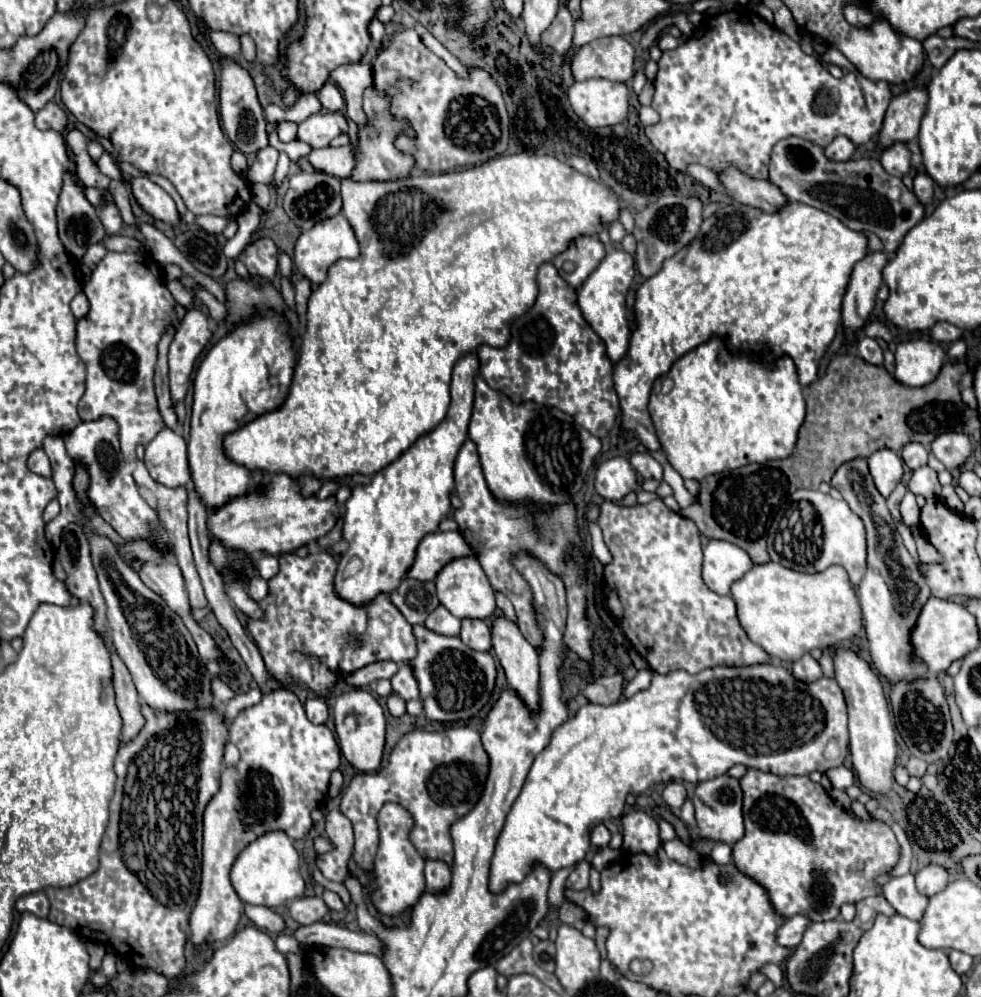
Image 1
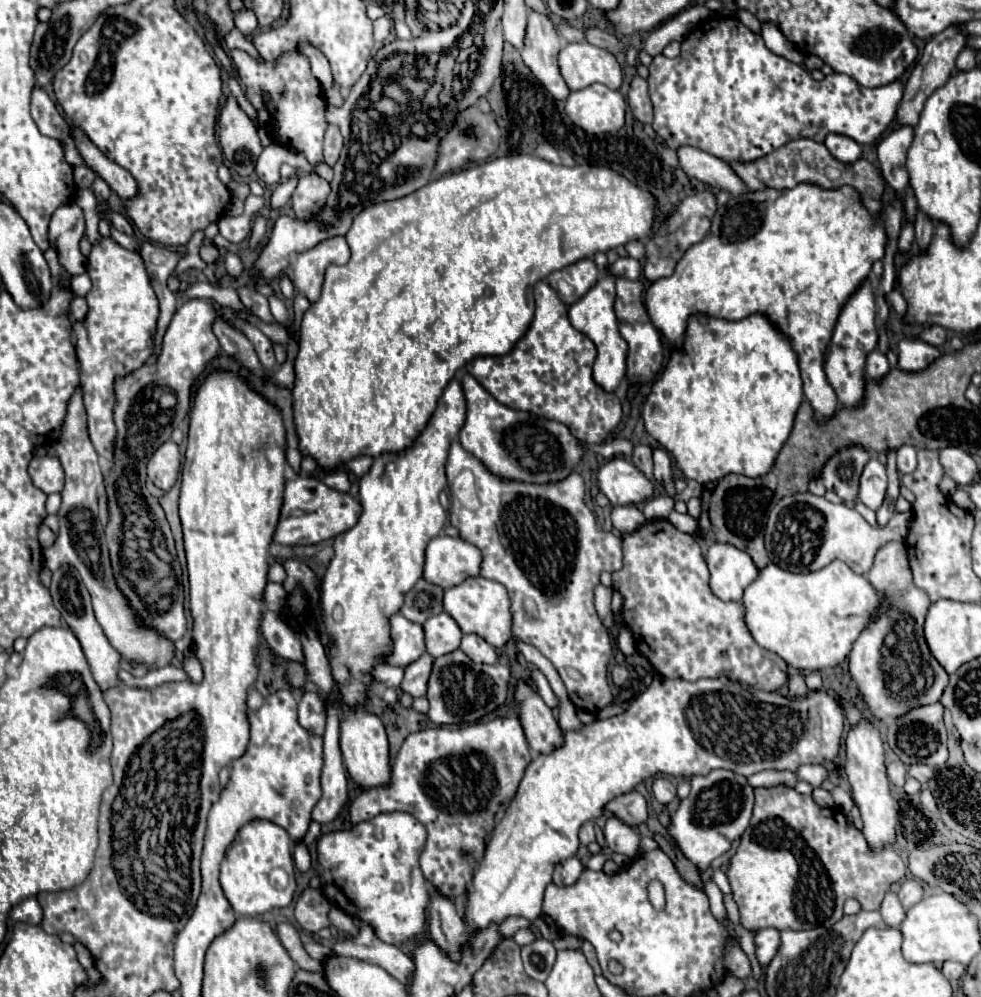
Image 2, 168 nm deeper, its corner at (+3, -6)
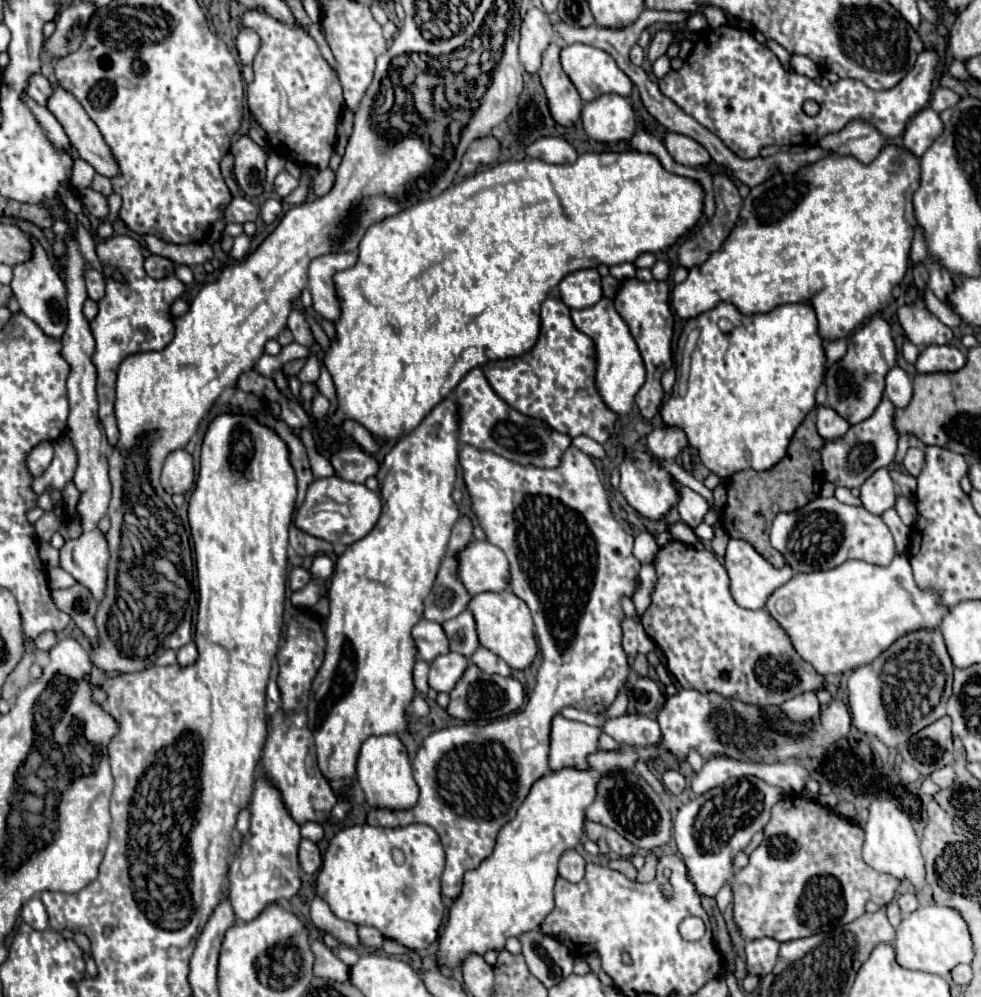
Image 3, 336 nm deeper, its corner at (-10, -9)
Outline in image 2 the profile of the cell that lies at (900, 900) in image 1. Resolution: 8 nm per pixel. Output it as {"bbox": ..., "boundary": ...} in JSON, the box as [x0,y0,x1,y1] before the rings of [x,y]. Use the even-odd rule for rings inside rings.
{"bbox":[881,892,905,928],"boundary":[[[895,892],[885,894],[883,904],[881,904],[881,916],[883,916],[885,924],[891,928],[897,928],[901,924],[901,918],[905,918],[905,910]]]}

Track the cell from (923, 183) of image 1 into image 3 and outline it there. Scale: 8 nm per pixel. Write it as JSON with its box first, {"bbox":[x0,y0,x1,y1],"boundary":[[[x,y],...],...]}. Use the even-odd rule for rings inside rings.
{"bbox":[924,257,954,301],"boundary":[[[926,257],[924,265],[926,265],[928,273],[930,273],[930,285],[928,285],[928,287],[936,293],[936,297],[938,297],[940,301],[944,301],[946,295],[948,295],[948,293],[952,291],[952,287],[954,287],[950,271],[946,271],[946,269],[944,269],[936,259],[932,259],[932,257]]]}

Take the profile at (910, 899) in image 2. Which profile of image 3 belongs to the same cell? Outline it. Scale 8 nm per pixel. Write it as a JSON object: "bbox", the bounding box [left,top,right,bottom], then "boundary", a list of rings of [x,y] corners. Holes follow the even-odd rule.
{"bbox":[898,891,920,913],"boundary":[[[910,891],[910,893],[904,893],[904,895],[900,895],[900,899],[898,899],[898,905],[900,905],[902,913],[912,913],[912,911],[916,911],[916,909],[920,907],[920,901],[918,901],[918,895]]]}

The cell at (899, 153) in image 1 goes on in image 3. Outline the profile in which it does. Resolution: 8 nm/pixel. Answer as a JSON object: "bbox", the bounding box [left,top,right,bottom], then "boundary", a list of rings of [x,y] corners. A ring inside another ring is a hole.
{"bbox":[902,107,942,159],"boundary":[[[930,107],[922,109],[906,127],[902,139],[904,139],[904,149],[908,149],[912,155],[916,155],[918,159],[922,157],[922,153],[932,145],[932,141],[942,133],[942,121],[938,117],[936,111],[932,111]]]}

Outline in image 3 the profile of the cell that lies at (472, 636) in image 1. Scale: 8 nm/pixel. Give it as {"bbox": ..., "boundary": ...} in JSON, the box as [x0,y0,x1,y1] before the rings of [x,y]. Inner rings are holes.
{"bbox":[472,645,512,677],"boundary":[[[482,645],[476,649],[472,661],[474,661],[482,671],[486,671],[486,673],[498,673],[498,675],[504,675],[504,677],[512,673],[512,669],[506,665],[506,661],[502,661],[498,655],[494,655],[490,649],[486,649],[486,647],[482,647]]]}

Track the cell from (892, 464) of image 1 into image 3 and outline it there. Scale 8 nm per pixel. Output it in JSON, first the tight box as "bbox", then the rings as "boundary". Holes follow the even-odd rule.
{"bbox":[860,469,896,515],"boundary":[[[878,469],[872,477],[864,481],[860,487],[860,499],[862,507],[868,509],[872,515],[882,515],[886,509],[894,507],[896,493],[894,493],[894,481],[890,477],[888,469]]]}

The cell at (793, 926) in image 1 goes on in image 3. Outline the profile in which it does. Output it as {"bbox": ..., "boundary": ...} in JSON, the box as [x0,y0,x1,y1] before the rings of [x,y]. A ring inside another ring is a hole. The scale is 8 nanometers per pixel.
{"bbox":[746,937,780,977],"boundary":[[[762,937],[762,939],[754,939],[746,945],[746,967],[750,975],[756,977],[764,977],[768,975],[776,961],[778,961],[778,949],[780,943],[774,941],[772,937]]]}

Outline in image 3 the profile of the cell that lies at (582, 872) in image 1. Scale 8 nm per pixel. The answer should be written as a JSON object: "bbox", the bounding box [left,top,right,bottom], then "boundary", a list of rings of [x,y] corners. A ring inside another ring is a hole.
{"bbox":[558,851,586,883],"boundary":[[[566,851],[560,857],[558,873],[560,873],[560,877],[564,877],[570,883],[582,881],[582,877],[586,873],[586,861],[584,861],[584,857],[580,853],[576,853],[576,851]]]}

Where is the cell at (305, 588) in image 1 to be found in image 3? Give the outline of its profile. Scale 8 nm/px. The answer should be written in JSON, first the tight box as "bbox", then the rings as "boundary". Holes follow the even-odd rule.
{"bbox":[412,619,448,663],"boundary":[[[420,619],[412,629],[412,639],[416,645],[416,659],[432,663],[438,655],[448,651],[448,639],[440,623]]]}

